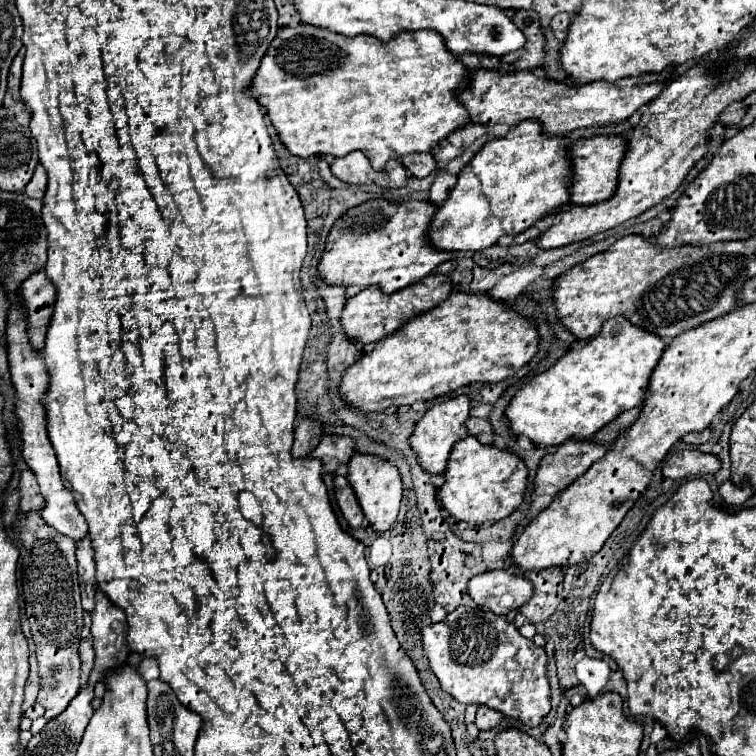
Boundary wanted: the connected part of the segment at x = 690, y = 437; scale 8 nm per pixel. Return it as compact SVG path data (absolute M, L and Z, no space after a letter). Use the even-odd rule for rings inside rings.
M707 428L707 430L703 430L703 432L689 432L689 434L685 434L681 440L687 442L687 444L703 444L703 442L707 442L709 438L711 438L711 430Z

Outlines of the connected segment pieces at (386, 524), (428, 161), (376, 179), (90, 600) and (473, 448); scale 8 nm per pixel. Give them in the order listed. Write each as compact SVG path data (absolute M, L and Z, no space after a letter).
M355 454L349 462L349 472L347 472L347 480L359 500L359 506L365 514L365 520L369 522L369 526L375 532L385 532L389 530L399 514L399 502L401 502L401 476L397 472L397 468L387 462L381 460L379 456L371 456L371 454Z
M407 154L405 158L401 158L401 164L409 170L409 174L417 178L425 178L437 168L433 154Z
M353 152L343 158L335 158L331 164L331 172L347 184L379 184L379 186L389 184L387 174L373 170L369 158L361 152Z
M87 538L83 542L77 542L77 562L79 562L83 610L91 614L95 606L95 560L93 560L93 548Z
M477 438L459 440L449 456L445 482L437 490L439 504L459 522L485 524L509 516L521 502L527 488L527 466L521 458L495 446L483 446Z

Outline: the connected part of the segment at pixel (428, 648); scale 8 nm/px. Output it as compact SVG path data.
M461 606L447 614L445 620L421 630L421 640L441 688L461 704L489 706L509 718L521 720L527 728L539 726L549 714L551 686L547 680L545 648L523 638L503 614Z

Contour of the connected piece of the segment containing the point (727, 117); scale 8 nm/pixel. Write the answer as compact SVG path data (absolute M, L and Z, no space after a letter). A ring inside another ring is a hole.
M733 102L725 108L725 114L721 116L721 124L725 126L731 126L731 124L737 124L741 122L741 118L745 116L747 112L747 104L745 102Z

